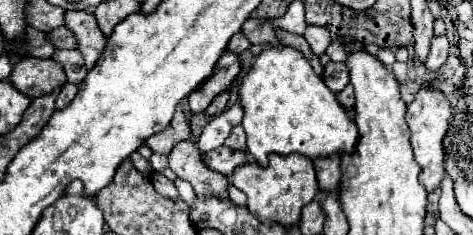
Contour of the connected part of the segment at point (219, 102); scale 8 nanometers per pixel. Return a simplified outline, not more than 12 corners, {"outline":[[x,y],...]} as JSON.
{"outline":[[222,92],[206,108],[208,116],[218,116],[228,104],[228,92]]}

